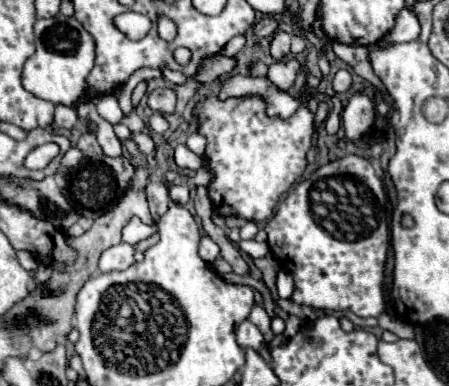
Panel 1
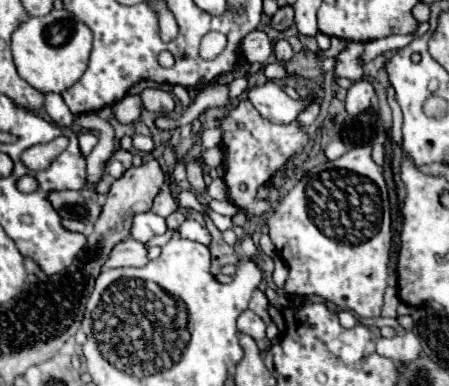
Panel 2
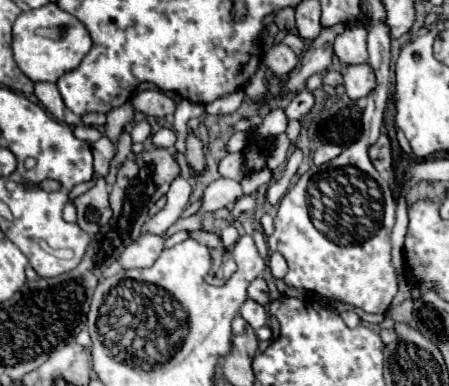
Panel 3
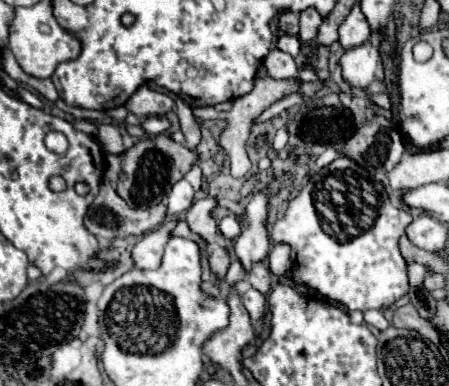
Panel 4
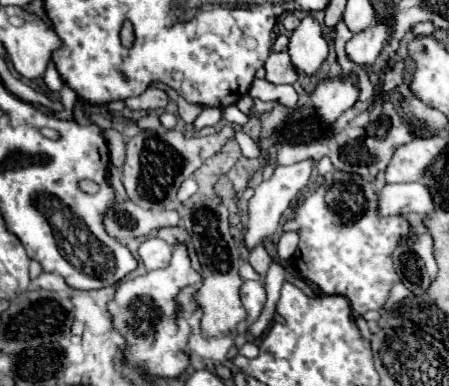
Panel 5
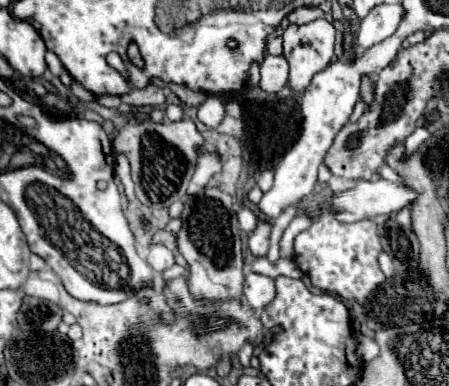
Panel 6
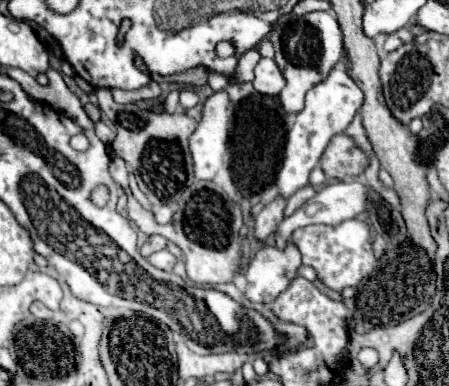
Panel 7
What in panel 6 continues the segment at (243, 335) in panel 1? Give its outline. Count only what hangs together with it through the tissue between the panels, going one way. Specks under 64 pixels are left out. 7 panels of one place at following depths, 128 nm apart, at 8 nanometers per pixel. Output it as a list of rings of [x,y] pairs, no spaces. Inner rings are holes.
[[[250,272],[244,280],[244,296],[250,308],[254,310],[262,310],[264,306],[268,306],[274,296],[276,296],[276,286],[274,280],[262,274],[254,274]]]

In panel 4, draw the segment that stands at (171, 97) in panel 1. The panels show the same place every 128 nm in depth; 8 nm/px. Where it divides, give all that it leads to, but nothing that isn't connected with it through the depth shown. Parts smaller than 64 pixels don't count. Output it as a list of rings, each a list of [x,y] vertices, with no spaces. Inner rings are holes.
[[[140,86],[124,106],[128,112],[132,112],[140,118],[164,116],[174,108],[174,100],[162,92],[150,90],[148,86]]]

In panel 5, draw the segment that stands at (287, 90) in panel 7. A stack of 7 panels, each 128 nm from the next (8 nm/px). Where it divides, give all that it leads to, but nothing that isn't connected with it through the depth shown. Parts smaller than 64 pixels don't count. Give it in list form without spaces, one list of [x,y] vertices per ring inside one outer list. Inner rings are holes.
[[[302,18],[300,26],[292,32],[288,54],[298,70],[306,72],[308,76],[316,74],[328,56],[328,42],[322,38],[320,22],[316,18]]]

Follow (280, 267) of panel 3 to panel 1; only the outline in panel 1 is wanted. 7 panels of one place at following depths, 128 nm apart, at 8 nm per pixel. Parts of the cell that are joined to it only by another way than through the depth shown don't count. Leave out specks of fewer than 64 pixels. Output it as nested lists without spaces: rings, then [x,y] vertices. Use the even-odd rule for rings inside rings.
[[[284,270],[278,272],[278,278],[276,278],[276,288],[278,288],[278,296],[280,298],[290,298],[292,296],[292,290],[294,290],[294,282],[292,282],[292,276]]]

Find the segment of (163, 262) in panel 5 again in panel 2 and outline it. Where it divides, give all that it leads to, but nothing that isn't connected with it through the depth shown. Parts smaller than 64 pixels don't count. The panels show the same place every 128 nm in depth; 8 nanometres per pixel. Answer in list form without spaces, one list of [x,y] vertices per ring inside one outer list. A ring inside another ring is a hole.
[[[132,238],[122,240],[120,244],[116,244],[108,256],[108,260],[104,262],[106,268],[122,268],[122,266],[146,266],[148,258],[146,258],[146,246],[142,242],[136,242]]]

